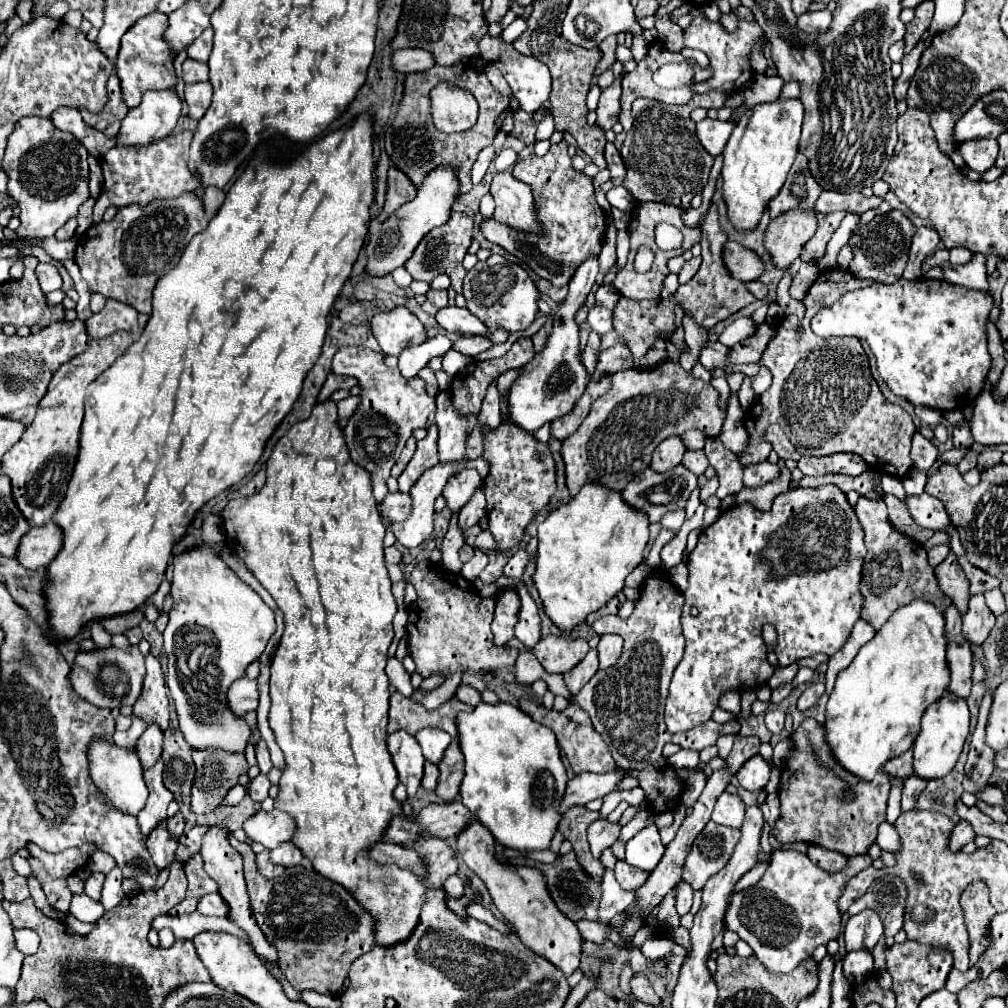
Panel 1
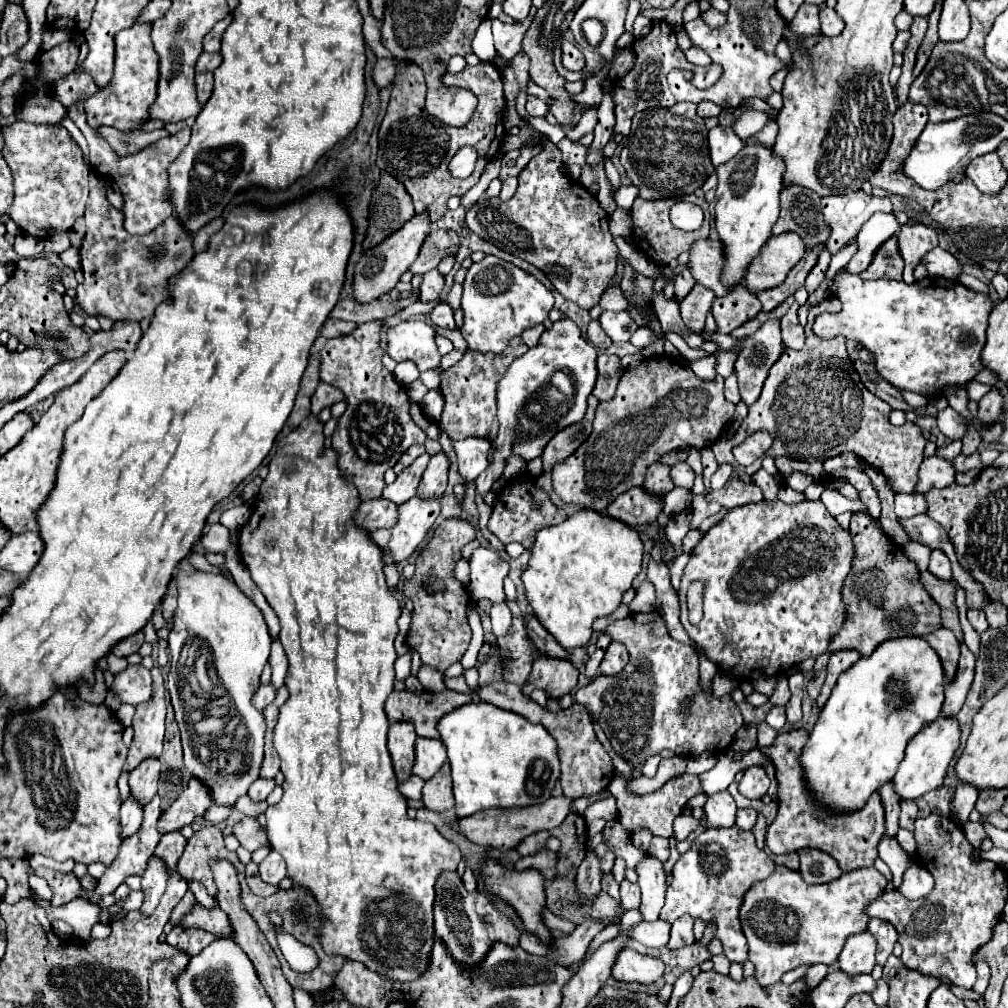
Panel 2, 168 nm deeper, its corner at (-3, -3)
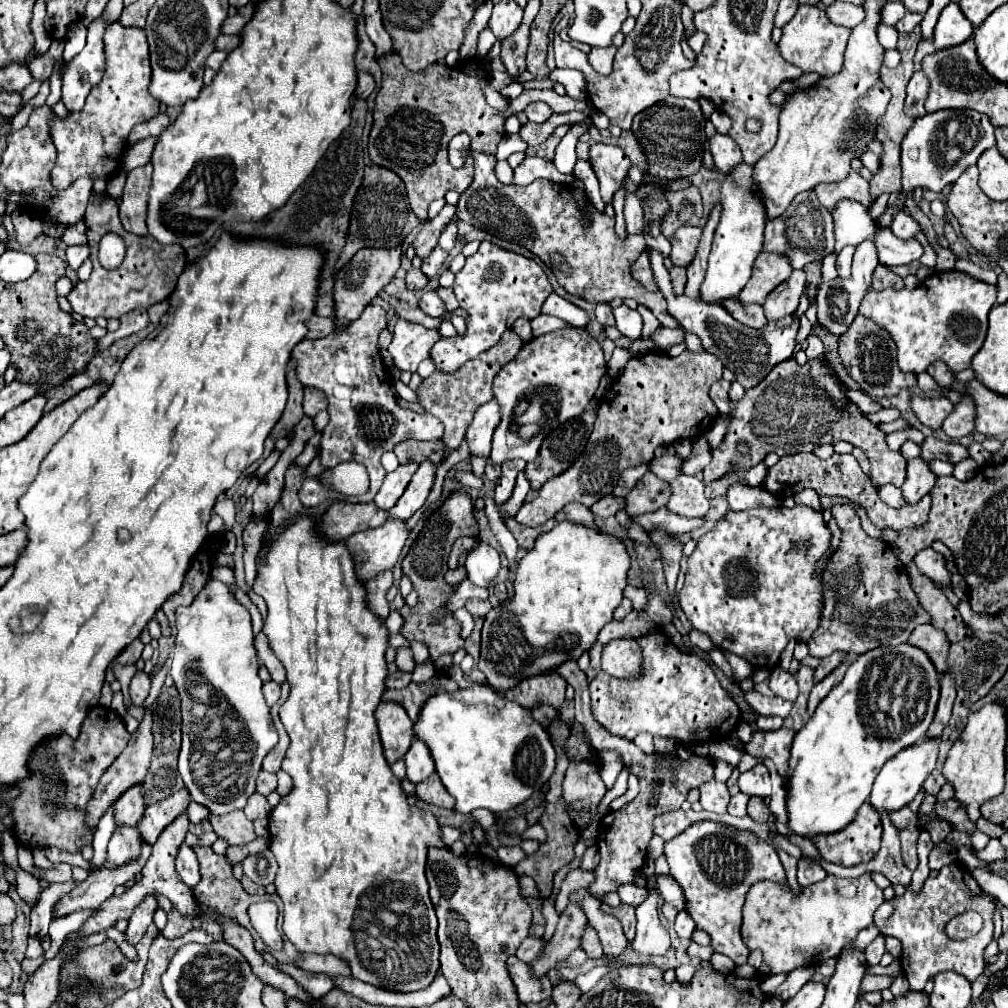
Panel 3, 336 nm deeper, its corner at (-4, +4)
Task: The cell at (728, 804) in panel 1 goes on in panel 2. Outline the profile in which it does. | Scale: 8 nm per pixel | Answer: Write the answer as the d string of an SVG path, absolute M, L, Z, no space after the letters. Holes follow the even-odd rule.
M718 791L708 795L704 813L710 827L732 827L736 821L736 801L728 791Z

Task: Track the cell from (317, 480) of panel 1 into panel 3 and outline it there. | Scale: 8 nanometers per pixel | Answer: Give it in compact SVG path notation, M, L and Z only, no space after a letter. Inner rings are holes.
M291 464L285 472L285 486L281 490L281 498L273 506L273 510L269 512L269 524L267 524L267 530L263 532L263 542L267 542L265 544L267 554L261 560L261 566L257 570L257 580L253 586L255 592L259 596L263 596L267 610L269 610L269 614L263 620L263 632L267 634L273 652L283 662L283 666L287 670L287 682L291 684L291 694L283 702L283 706L279 708L279 716L281 716L281 722L291 738L291 744L289 744L289 750L283 758L281 768L293 778L293 790L279 800L279 804L271 810L271 816L269 816L269 832L271 832L269 848L275 854L277 864L279 864L275 886L277 886L277 894L281 896L281 900L285 904L283 932L301 952L333 954L333 956L339 956L343 960L349 960L351 970L353 970L353 978L357 978L357 980L369 982L373 986L389 988L389 990L413 992L413 990L421 990L421 988L429 986L439 970L439 942L437 942L437 934L435 934L437 932L437 918L435 918L435 908L429 900L425 864L427 864L427 852L431 846L435 846L435 848L441 848L441 846L449 848L449 846L445 844L445 840L441 836L441 824L437 822L437 818L407 804L407 794L401 788L401 780L391 772L391 768L383 756L383 744L379 738L375 710L381 704L381 696L385 692L385 680L389 676L385 650L389 648L391 632L389 632L385 620L379 618L375 612L371 612L369 600L367 600L367 596L369 596L367 586L359 580L359 576L355 572L357 562L355 562L351 550L347 548L345 540L331 542L329 538L325 538L325 534L321 534L317 530L317 514L323 514L331 502L325 500L313 508L307 508L301 504L299 488L303 486L303 482L307 478L305 470L307 468L303 468L299 464Z

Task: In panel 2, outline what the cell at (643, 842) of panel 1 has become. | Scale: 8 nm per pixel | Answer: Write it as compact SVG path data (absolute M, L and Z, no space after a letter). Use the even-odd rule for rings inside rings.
M646 857L638 867L638 885L642 889L642 905L640 915L644 921L656 921L660 917L660 909L664 907L666 895L666 875L662 871L662 861L654 857Z

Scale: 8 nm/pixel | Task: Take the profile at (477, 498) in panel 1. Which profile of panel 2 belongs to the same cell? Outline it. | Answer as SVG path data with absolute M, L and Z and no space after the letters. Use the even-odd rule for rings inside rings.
M560 319L560 321L556 321L552 325L550 331L542 333L542 337L540 337L540 341L538 341L538 345L534 349L528 349L522 357L518 357L508 367L508 373L504 373L504 377L498 381L498 389L496 389L496 405L498 405L498 421L500 421L498 435L492 441L492 447L496 449L496 453L490 457L490 465L484 469L484 473L480 473L480 477L476 479L476 491L480 495L486 495L488 491L492 491L492 485L494 485L496 479L502 477L502 471L504 471L506 461L508 461L510 455L518 455L526 463L536 459L536 457L540 457L547 443L558 430L562 430L564 427L572 425L572 423L578 423L584 417L586 399L590 397L590 393L594 389L594 383L596 383L596 375L598 375L596 357L598 357L598 349L586 341L582 333L580 333L580 327L572 319ZM556 371L564 371L564 373L568 373L572 377L572 383L574 383L572 411L568 411L562 419L559 419L540 435L536 435L532 439L530 437L518 439L514 435L514 431L520 425L518 415L520 415L524 403L530 399L530 395L534 395L534 391L538 391L540 387L548 385L548 379L552 379L552 375Z

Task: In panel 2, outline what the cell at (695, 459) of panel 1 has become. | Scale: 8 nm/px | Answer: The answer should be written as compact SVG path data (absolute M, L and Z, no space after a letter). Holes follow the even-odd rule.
M676 463L672 465L672 483L676 487L684 487L684 489L692 489L692 483L694 483L694 471L686 465L686 463Z

